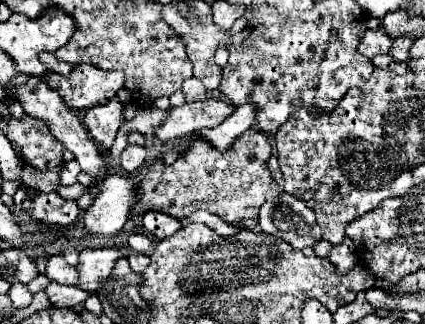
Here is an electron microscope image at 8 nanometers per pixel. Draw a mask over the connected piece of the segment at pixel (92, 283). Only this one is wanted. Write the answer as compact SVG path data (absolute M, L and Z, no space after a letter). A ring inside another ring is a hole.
M96 248L96 250L84 250L80 254L80 288L84 290L98 290L100 284L110 276L110 270L114 268L114 262L122 258L122 250L112 248Z

